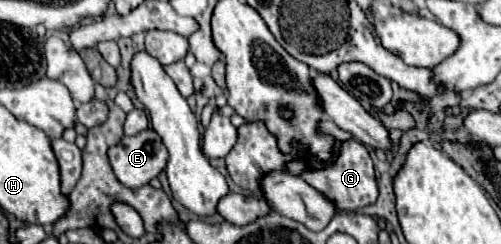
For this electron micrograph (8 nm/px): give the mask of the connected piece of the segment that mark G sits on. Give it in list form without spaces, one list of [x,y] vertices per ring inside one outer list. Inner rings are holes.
[[[346,140],[332,166],[328,166],[324,170],[306,170],[302,174],[302,178],[312,188],[326,194],[326,198],[334,202],[338,212],[354,212],[358,208],[374,204],[378,198],[378,184],[376,184],[376,176],[374,176],[372,158],[370,158],[368,150],[364,148],[364,144],[360,144],[358,140]]]

